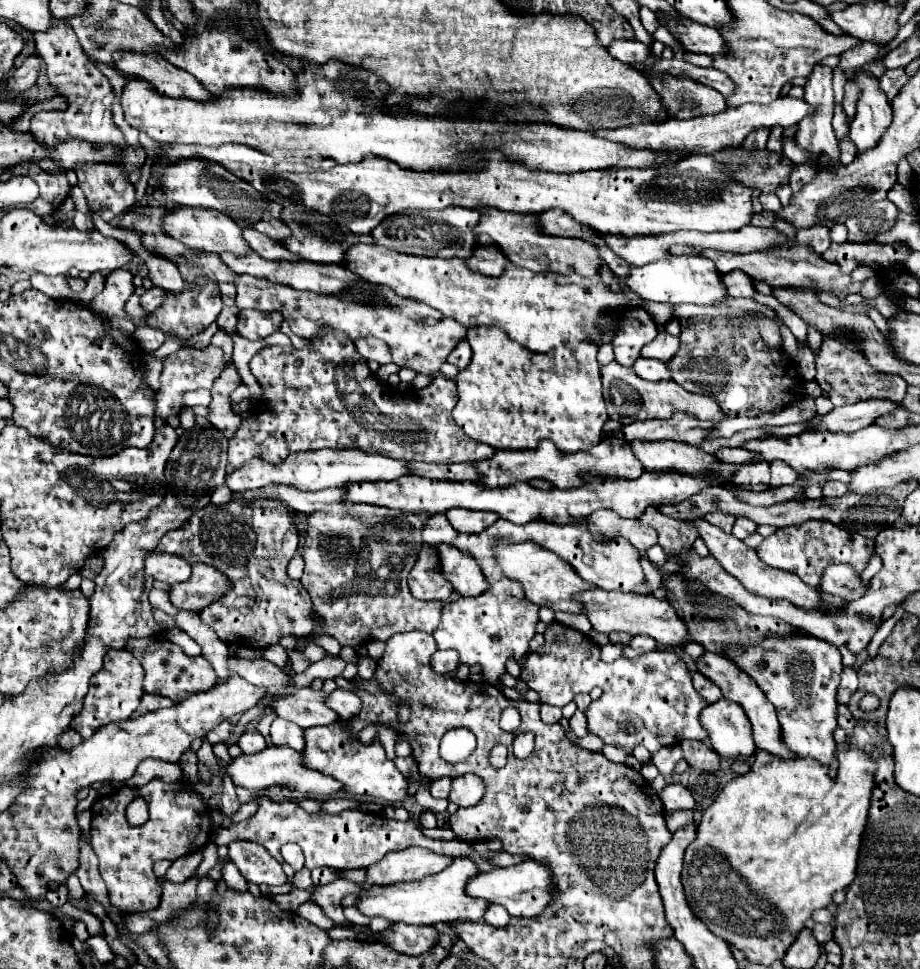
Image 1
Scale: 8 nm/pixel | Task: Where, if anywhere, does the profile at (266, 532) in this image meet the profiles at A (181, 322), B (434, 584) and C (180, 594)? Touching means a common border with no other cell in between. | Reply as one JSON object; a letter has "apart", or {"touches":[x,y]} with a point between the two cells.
{"A":"apart","B":"apart","C":{"touches":[219,571]}}

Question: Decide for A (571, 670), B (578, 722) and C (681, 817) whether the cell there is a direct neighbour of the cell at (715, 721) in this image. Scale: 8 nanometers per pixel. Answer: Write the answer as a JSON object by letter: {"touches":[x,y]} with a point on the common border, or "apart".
{"A":{"touches":[701,722]},"B":"apart","C":"apart"}

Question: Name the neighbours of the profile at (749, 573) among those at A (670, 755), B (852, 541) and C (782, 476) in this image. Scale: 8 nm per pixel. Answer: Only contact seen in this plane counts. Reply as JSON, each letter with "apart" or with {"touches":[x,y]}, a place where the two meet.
{"A":"apart","B":{"touches":[784,570]},"C":"apart"}

